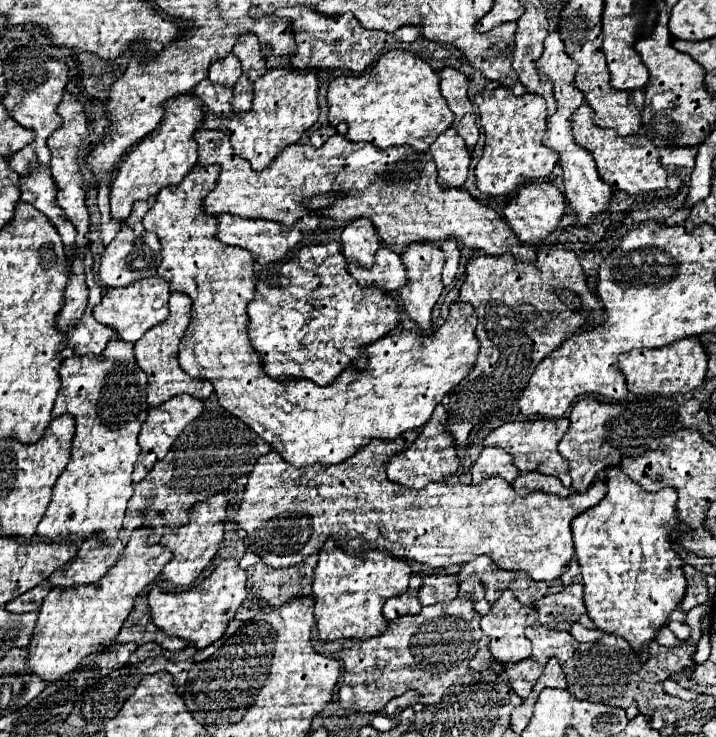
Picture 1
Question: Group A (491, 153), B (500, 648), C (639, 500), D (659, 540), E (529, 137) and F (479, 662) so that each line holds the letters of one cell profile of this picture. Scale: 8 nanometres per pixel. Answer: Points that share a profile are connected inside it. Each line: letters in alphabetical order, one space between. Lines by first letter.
A E
B
C D
F

